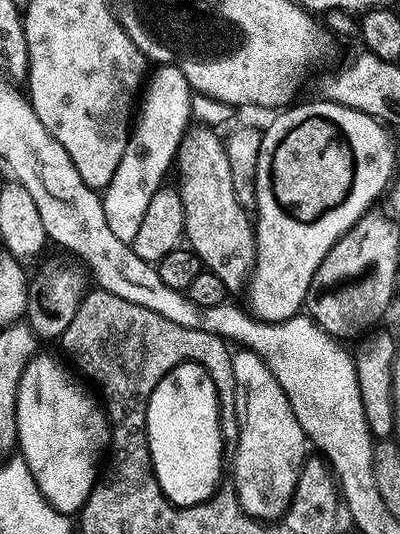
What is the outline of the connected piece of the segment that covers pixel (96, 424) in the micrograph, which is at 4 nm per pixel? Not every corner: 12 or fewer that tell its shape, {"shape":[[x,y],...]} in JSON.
{"shape":[[37,355],[16,404],[19,456],[76,515],[110,441],[101,402]]}

